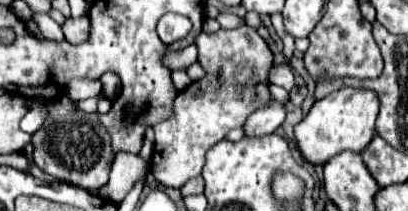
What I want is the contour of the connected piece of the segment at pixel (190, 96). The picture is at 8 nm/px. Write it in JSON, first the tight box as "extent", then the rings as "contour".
{"extent":[149,25,273,189],"contour":[[[243,25],[233,31],[219,29],[213,35],[199,33],[195,45],[207,77],[177,93],[171,117],[153,127],[155,145],[149,169],[159,183],[175,189],[181,189],[189,179],[199,177],[207,151],[225,139],[231,129],[243,127],[247,117],[271,99],[267,71],[273,63],[273,53],[255,29]]]}

